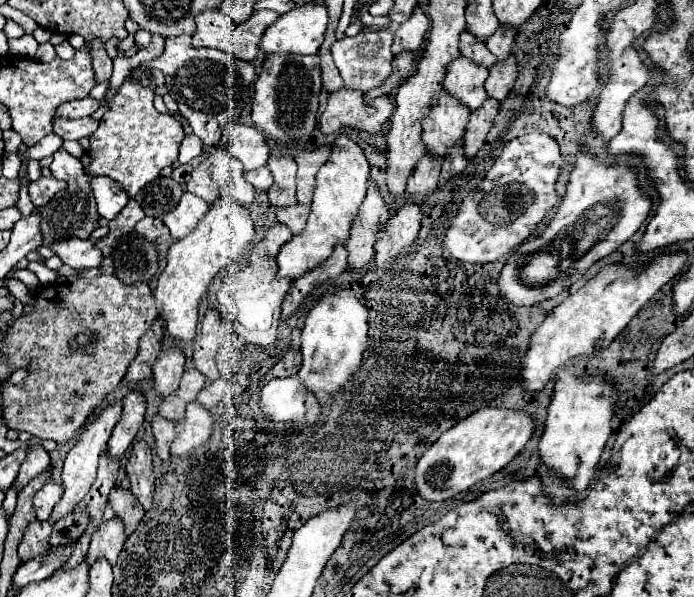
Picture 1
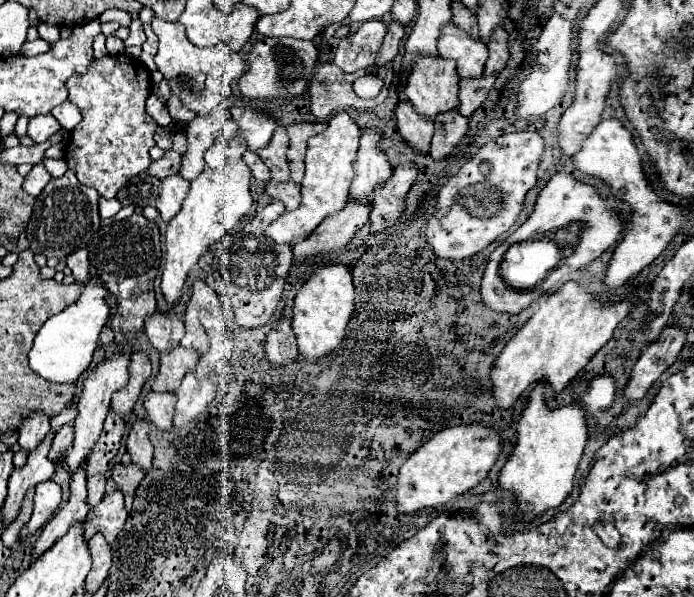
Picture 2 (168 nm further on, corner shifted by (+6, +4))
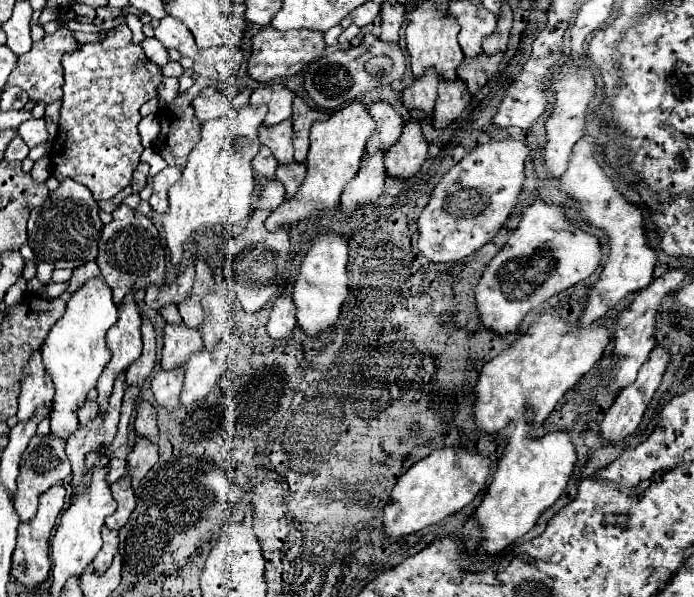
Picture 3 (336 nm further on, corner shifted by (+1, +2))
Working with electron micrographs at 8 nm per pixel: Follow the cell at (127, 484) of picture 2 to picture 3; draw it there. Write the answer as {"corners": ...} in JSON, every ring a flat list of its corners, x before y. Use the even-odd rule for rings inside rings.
{"corners":[[137,438,133,450,127,456,127,468,133,480,133,488,137,488,141,478,149,472,149,468,153,468,155,462,157,462,157,444,151,442,149,438]]}

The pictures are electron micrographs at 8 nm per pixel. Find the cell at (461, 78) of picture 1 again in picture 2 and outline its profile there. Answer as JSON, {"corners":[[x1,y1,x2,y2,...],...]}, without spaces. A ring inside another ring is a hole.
{"corners":[[452,22,444,26,438,38,438,52,444,60,454,60,460,78,478,78,484,70,488,50,482,40,472,40]]}

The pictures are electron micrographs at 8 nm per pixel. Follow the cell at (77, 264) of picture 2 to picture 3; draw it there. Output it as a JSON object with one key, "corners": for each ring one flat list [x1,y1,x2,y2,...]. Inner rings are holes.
{"corners":[[91,278,83,284,77,294,67,302,65,314,51,328,43,344,43,362,45,370,55,384,55,406,51,414,51,432,67,440,79,426,77,410,83,406,87,392,95,388,97,378,101,376,105,364,109,362,107,348,107,330,117,322,119,308,111,298,109,286,101,278]]}

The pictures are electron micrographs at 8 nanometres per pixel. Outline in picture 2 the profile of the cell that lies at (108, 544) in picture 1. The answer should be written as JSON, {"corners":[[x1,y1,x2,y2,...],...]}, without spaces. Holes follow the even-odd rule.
{"corners":[[116,490,114,494,108,494,102,498,98,506,90,510,90,514,84,520,84,540,90,540,94,534,104,534,106,542,112,544,120,530,124,528,124,522,128,518,128,512,124,508,124,498]]}

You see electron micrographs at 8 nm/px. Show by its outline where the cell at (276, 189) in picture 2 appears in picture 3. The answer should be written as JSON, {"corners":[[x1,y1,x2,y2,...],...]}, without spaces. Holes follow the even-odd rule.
{"corners":[[291,162,291,164,281,164,277,170,275,170,275,176,277,180,283,182,285,190,287,190,287,196,295,194,297,188,301,186,303,178,305,178,305,162]]}

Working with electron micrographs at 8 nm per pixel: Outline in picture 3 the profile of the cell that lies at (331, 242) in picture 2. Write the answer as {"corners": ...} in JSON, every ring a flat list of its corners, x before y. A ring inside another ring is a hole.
{"corners":[[385,152,367,154,361,158,361,168,357,170,357,176,349,182,349,186,343,188,341,194,341,206,343,210,353,210,359,204,365,204,365,198,371,198,371,202,381,194,383,180,387,176,385,164,383,164]]}

